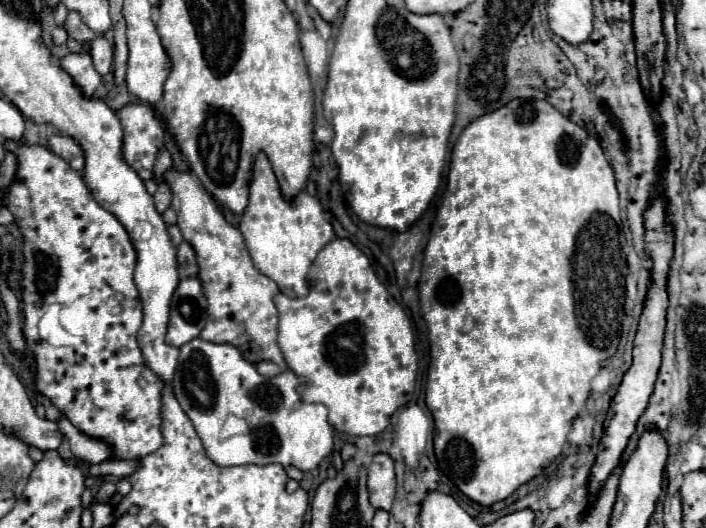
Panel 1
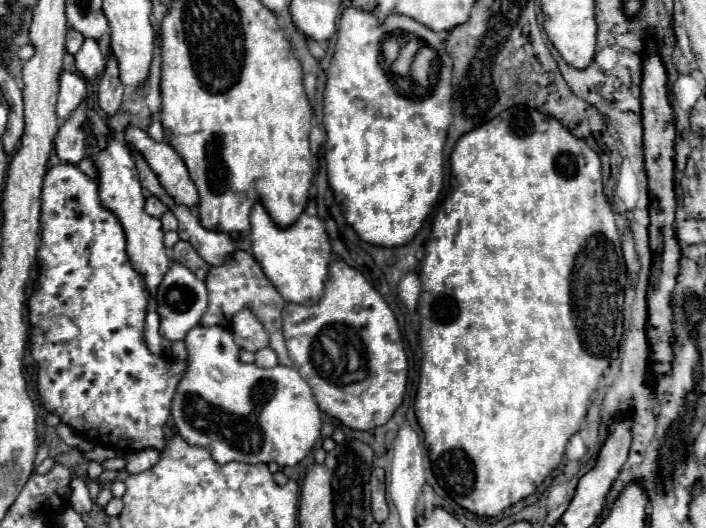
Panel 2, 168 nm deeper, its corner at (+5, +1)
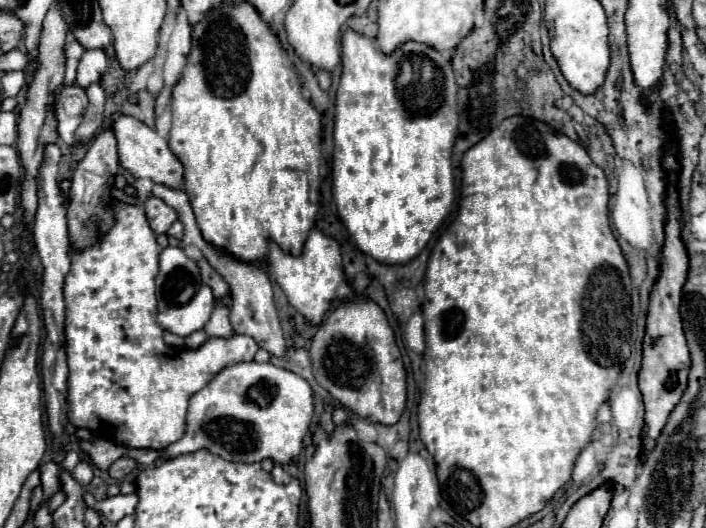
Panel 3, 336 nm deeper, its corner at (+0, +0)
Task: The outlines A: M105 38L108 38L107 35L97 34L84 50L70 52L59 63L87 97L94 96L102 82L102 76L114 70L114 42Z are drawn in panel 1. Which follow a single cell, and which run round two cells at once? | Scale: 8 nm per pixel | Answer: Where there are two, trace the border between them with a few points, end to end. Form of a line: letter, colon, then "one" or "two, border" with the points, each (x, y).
A: two, border (86, 48), (90, 53), (94, 67), (102, 75)

